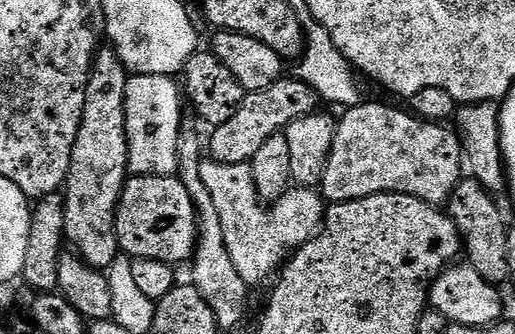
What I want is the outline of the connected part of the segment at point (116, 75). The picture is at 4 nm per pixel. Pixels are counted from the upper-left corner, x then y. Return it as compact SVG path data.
M103 48L95 55L95 62L91 65L91 75L85 92L85 112L77 140L73 144L73 156L67 173L65 193L62 195L64 198L61 199L65 216L65 238L70 249L80 256L91 256L87 254L118 255L120 253L115 231L115 209L119 207L123 185L127 183L129 177L127 129L125 128L125 88L128 77L129 71L123 67L114 49Z

